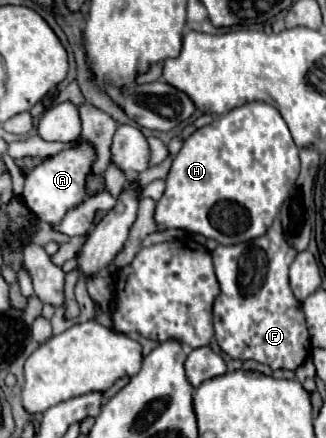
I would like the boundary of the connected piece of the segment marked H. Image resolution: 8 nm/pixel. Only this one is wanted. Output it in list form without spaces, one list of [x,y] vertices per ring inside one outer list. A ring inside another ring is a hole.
[[[269,103],[241,105],[211,125],[197,129],[177,153],[167,175],[167,189],[157,203],[155,221],[167,229],[185,229],[215,239],[221,245],[235,245],[263,235],[279,213],[281,203],[289,197],[297,179],[299,149],[281,119],[279,111]]]

